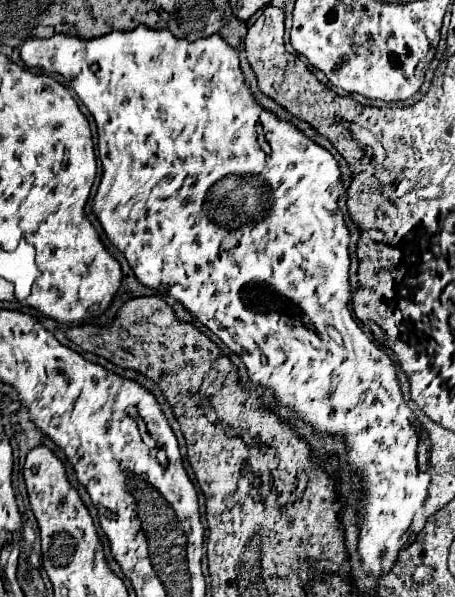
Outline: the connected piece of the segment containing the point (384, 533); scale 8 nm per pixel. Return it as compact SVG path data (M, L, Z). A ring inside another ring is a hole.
M139 24L133 30L121 30L111 32L99 38L91 40L79 40L65 34L55 34L47 40L27 40L21 46L21 60L29 68L41 68L49 72L49 66L53 72L61 74L67 84L75 90L75 94L81 98L81 102L87 106L87 110L93 114L99 134L99 158L103 164L103 176L99 190L93 200L93 214L97 216L99 224L105 230L107 240L123 252L127 258L131 270L135 272L135 278L153 290L165 290L175 300L183 304L183 308L195 316L197 322L201 322L207 330L211 330L235 356L241 358L241 362L247 368L247 378L251 384L263 386L267 390L273 390L277 406L289 408L299 420L311 424L311 428L321 436L321 440L329 438L341 438L345 442L345 454L347 464L353 472L353 476L359 482L357 490L357 506L355 516L359 522L359 544L357 544L357 562L365 574L373 574L379 570L379 564L387 552L399 552L405 548L403 536L411 530L413 520L419 516L427 496L429 496L429 482L431 476L423 472L417 464L417 446L419 446L419 430L415 424L419 422L413 410L405 404L401 396L401 388L397 382L397 370L391 358L379 350L379 346L365 336L365 332L359 328L359 324L351 318L349 312L349 300L351 300L351 288L349 288L349 242L351 234L347 228L347 222L343 216L337 216L339 212L339 196L347 192L341 180L339 164L319 144L315 144L311 138L303 136L303 132L293 126L289 120L277 118L273 112L261 108L245 82L245 76L239 66L239 50L229 46L227 40L219 34L211 34L207 38L199 38L195 42L187 42L185 38L175 38L169 30L153 30L145 24ZM257 124L265 124L265 140L271 146L271 154L265 154L259 148L257 142Z

